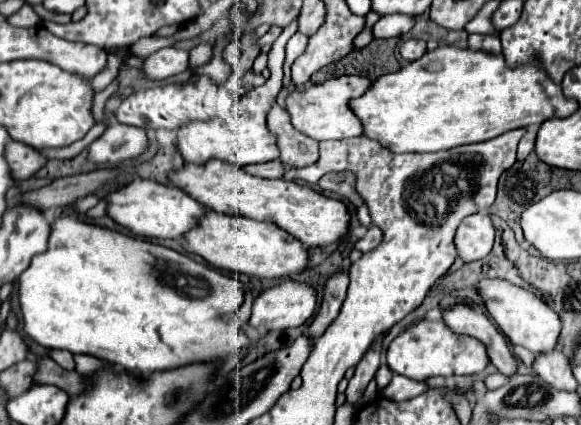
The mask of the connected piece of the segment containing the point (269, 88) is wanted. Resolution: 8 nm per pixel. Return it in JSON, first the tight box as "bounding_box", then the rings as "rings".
{"bounding_box":[177,18,297,166],"rings":[[[297,18],[273,42],[273,48],[269,52],[269,62],[267,62],[267,68],[271,70],[271,78],[263,86],[247,92],[243,102],[237,104],[235,112],[229,118],[211,118],[207,122],[191,122],[179,128],[177,148],[185,162],[203,164],[209,158],[219,158],[219,160],[227,160],[237,166],[247,166],[247,164],[261,164],[261,162],[271,162],[279,158],[279,146],[275,144],[275,136],[271,136],[267,128],[267,112],[271,110],[271,104],[275,104],[277,94],[281,90],[285,44],[295,32],[297,32]]]}

